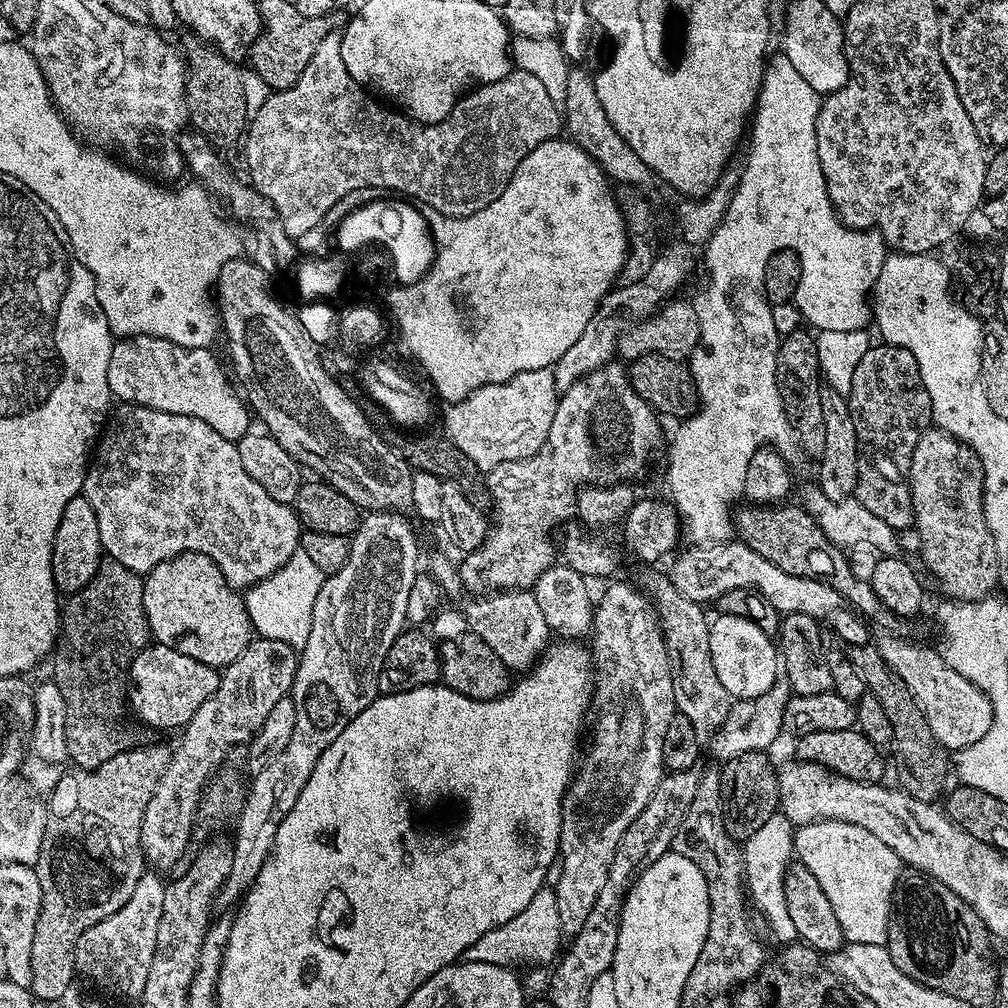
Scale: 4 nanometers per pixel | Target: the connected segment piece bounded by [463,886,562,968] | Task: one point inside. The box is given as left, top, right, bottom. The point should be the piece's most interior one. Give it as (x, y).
(528, 938)

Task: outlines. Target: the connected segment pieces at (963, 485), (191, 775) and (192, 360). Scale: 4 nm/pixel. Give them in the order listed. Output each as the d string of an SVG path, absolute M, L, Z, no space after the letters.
M935 426L929 427L927 432L923 432L918 438L918 442L914 446L914 454L910 462L910 470L908 471L908 489L912 491L912 518L914 527L921 535L921 550L918 553L919 559L924 559L924 564L928 567L928 572L934 579L940 583L940 588L944 591L945 597L951 598L957 602L963 600L985 600L987 596L993 595L997 591L996 583L1000 580L1000 564L1002 558L998 554L998 550L994 550L994 534L990 534L990 526L986 526L986 514L984 513L984 472L980 469L980 460L974 454L974 450L969 448L967 444L963 444L948 432L944 432L941 428Z
M256 638L237 660L220 672L218 690L198 706L194 718L184 725L179 733L180 745L171 749L170 762L158 786L154 786L150 802L146 802L146 814L142 814L142 846L147 863L153 869L172 868L183 858L194 837L204 787L216 775L228 751L239 744L247 745L262 722L266 722L270 710L291 693L297 663L297 649L286 642Z
M125 336L117 339L110 350L110 390L117 401L166 410L166 414L186 414L206 422L222 438L241 440L250 431L249 405L234 387L226 368L224 373L210 353L208 348L178 346L157 336Z

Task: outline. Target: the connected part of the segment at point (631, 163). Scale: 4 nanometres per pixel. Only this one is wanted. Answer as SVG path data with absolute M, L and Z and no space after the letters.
M584 66L569 67L569 82L566 89L566 136L573 140L582 150L586 150L598 162L598 166L607 174L608 179L620 184L633 184L634 189L644 190L651 180L654 180L654 173L630 150L626 138L610 126L610 118L606 118L606 110L602 110L602 102L598 102L598 90L593 73L587 72Z

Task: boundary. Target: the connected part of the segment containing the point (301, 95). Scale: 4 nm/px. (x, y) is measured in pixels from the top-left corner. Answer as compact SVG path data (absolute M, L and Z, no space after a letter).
M339 31L322 38L322 46L318 46L318 50L314 50L314 58L310 58L310 66L306 66L306 70L302 70L302 78L298 78L298 82L294 82L294 86L273 91L266 98L266 104L258 110L256 116L251 117L246 128L246 139L243 144L245 143L244 156L248 159L248 172L252 175L250 183L272 203L274 210L280 216L286 234L290 234L293 238L304 234L306 230L313 229L322 222L324 215L335 209L339 200L346 198L346 194L350 194L350 190L358 190L360 187L378 187L389 193L399 194L425 209L441 212L444 216L469 216L478 210L490 207L493 202L509 191L514 177L520 171L522 158L526 158L526 154L530 154L538 146L542 146L542 142L557 139L561 135L562 112L555 108L553 99L550 98L549 92L542 86L542 83L538 82L534 75L521 70L509 72L506 78L502 78L498 82L481 84L471 89L457 100L448 117L442 122L420 124L417 120L412 120L409 116L404 115L403 112L385 106L375 95L369 94L361 84L354 82L354 78L350 78L350 74L346 70L346 62L342 62L340 38Z

